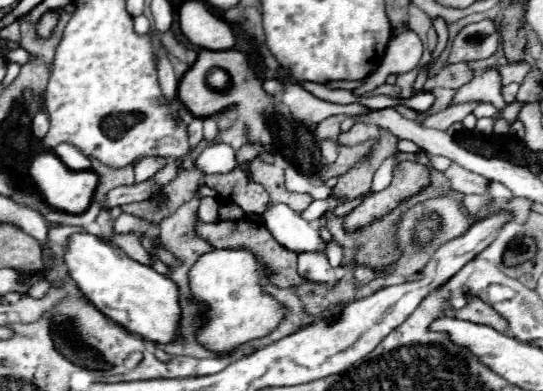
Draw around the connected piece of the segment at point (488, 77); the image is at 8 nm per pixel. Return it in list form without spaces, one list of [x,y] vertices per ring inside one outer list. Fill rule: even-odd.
[[[486,69],[478,75],[474,75],[474,79],[470,83],[466,83],[464,87],[460,87],[456,91],[456,95],[452,97],[450,105],[458,105],[458,103],[466,103],[466,101],[488,101],[492,105],[496,105],[498,110],[506,107],[506,101],[500,97],[500,75],[496,69]]]

